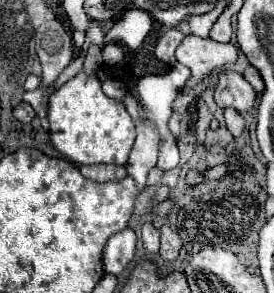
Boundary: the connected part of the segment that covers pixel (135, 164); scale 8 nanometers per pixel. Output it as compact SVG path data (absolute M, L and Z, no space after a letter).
M141 121L137 125L137 139L133 151L127 161L127 173L135 179L139 193L147 189L147 173L157 165L157 149L159 149L159 133L155 125L149 121Z

